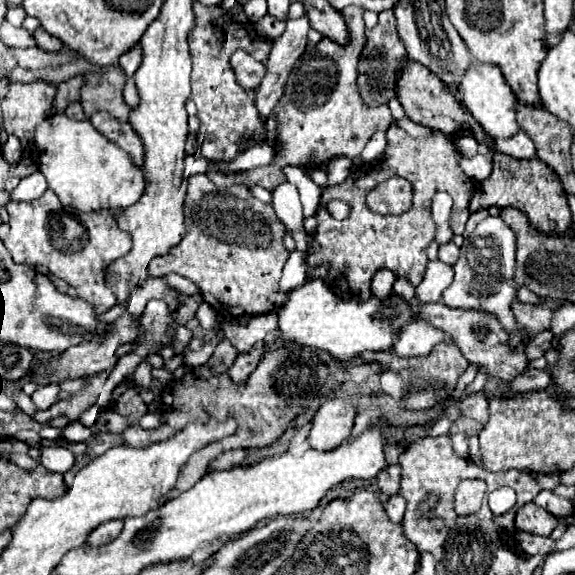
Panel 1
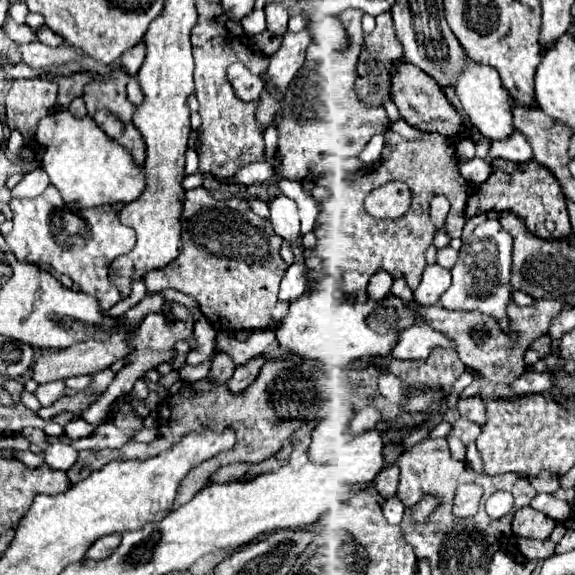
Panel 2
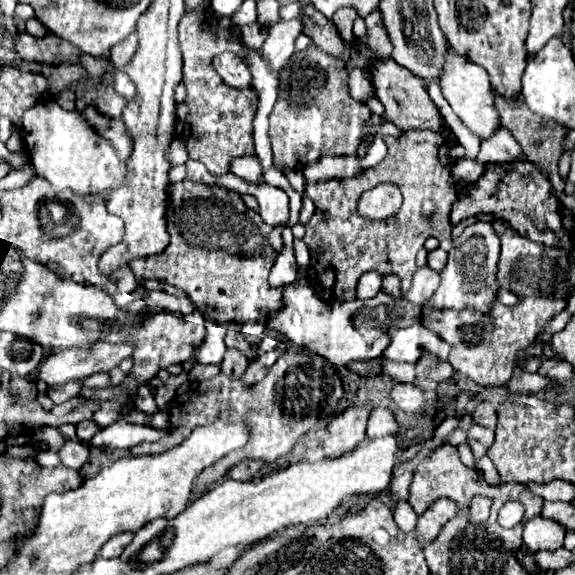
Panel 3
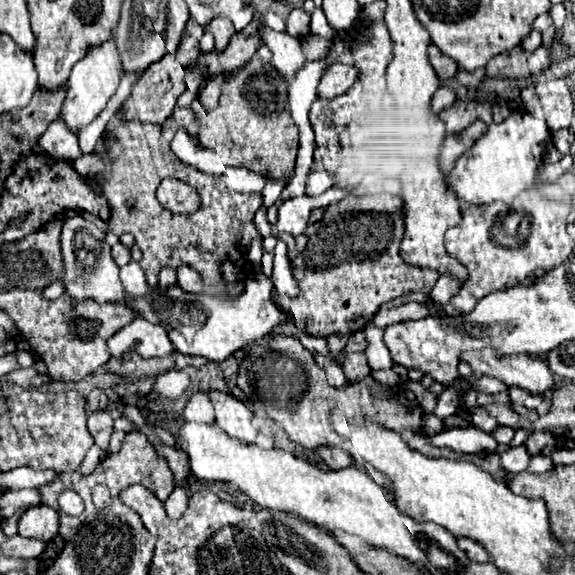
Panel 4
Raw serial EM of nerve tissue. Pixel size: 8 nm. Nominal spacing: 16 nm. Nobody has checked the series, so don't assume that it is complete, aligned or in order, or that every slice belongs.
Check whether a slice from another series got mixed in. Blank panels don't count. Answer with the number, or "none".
none

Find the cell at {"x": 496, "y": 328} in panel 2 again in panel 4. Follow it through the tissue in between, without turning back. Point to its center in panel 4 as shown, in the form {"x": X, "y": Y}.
{"x": 71, "y": 338}

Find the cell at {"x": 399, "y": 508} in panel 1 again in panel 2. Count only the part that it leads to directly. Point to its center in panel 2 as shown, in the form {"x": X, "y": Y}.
{"x": 394, "y": 510}

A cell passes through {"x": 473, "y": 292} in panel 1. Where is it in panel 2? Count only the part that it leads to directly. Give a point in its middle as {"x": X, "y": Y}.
{"x": 482, "y": 280}

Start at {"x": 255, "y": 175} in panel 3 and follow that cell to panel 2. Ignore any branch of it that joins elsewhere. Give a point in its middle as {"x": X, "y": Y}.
{"x": 257, "y": 172}

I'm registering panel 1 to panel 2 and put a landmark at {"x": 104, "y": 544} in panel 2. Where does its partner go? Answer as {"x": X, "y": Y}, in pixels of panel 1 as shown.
{"x": 107, "y": 530}

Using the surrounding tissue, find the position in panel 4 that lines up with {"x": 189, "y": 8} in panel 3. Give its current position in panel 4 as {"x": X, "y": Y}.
{"x": 378, "y": 21}

